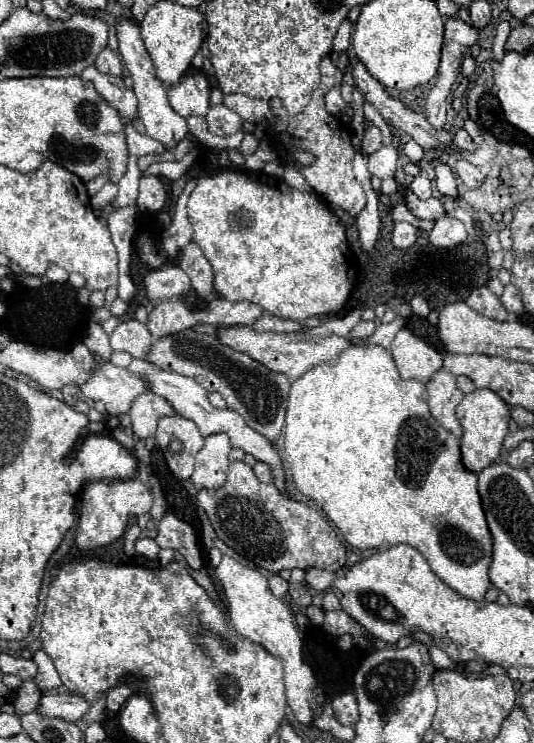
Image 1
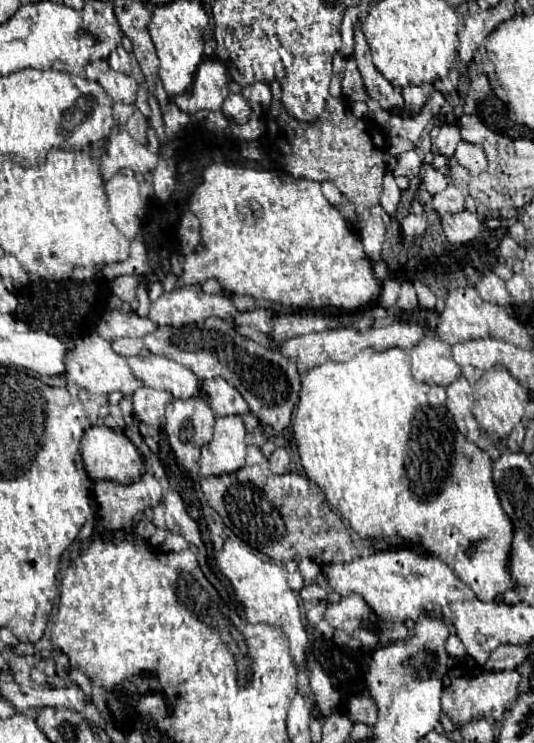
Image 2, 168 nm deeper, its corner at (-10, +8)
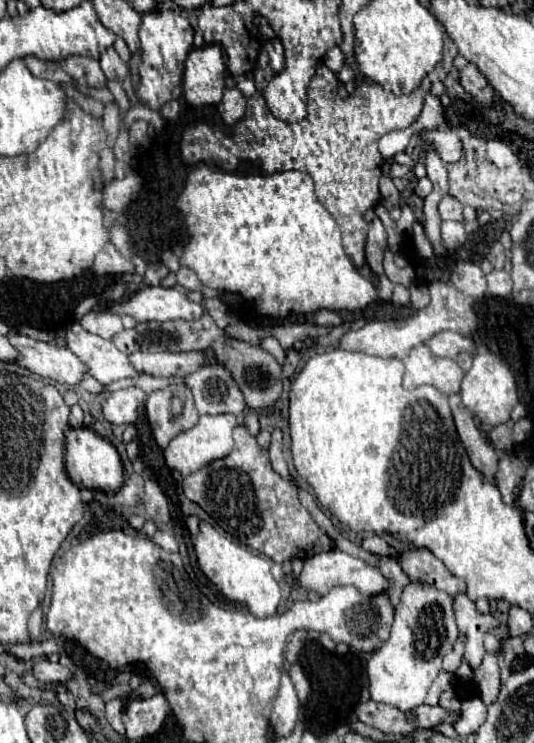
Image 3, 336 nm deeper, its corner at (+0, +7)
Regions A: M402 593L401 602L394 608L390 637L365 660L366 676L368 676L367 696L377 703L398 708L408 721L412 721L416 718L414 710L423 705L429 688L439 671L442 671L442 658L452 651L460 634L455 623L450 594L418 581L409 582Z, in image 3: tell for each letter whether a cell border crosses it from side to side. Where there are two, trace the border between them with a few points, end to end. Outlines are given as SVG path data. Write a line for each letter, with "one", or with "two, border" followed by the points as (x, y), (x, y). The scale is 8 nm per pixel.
A: one

